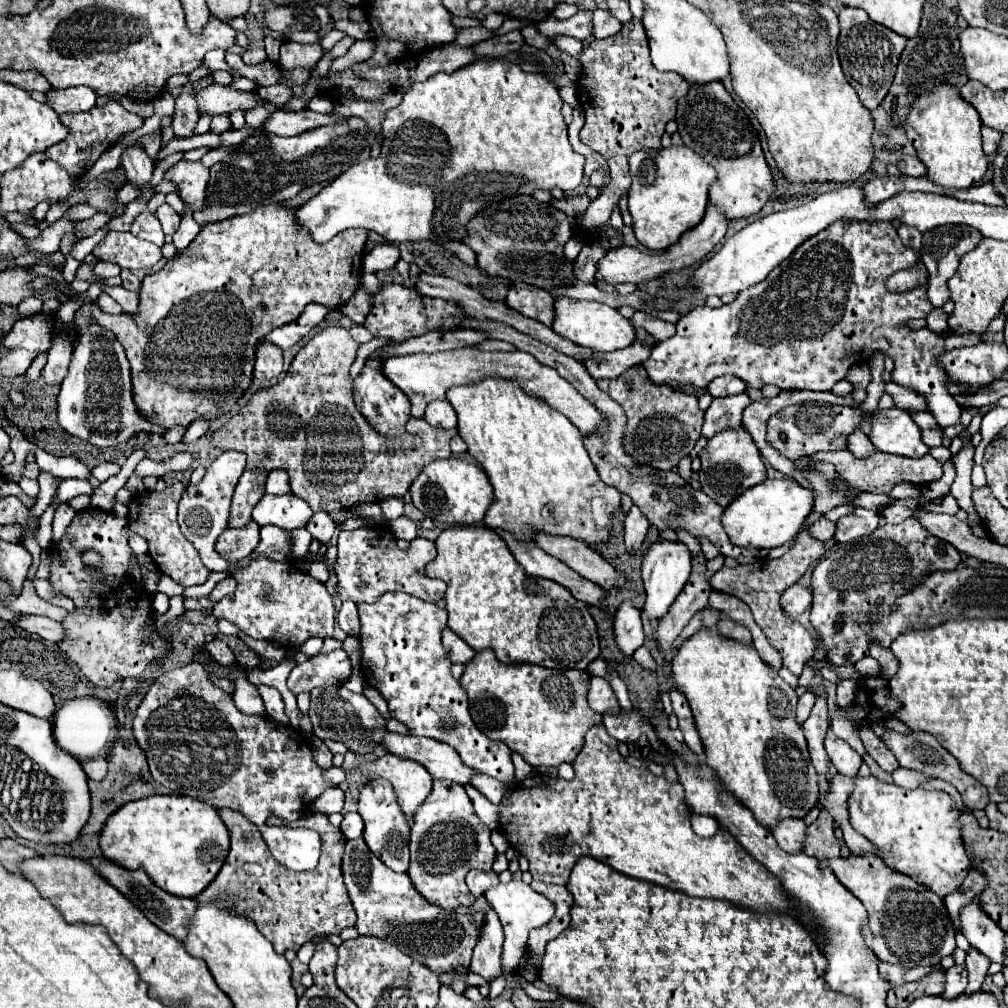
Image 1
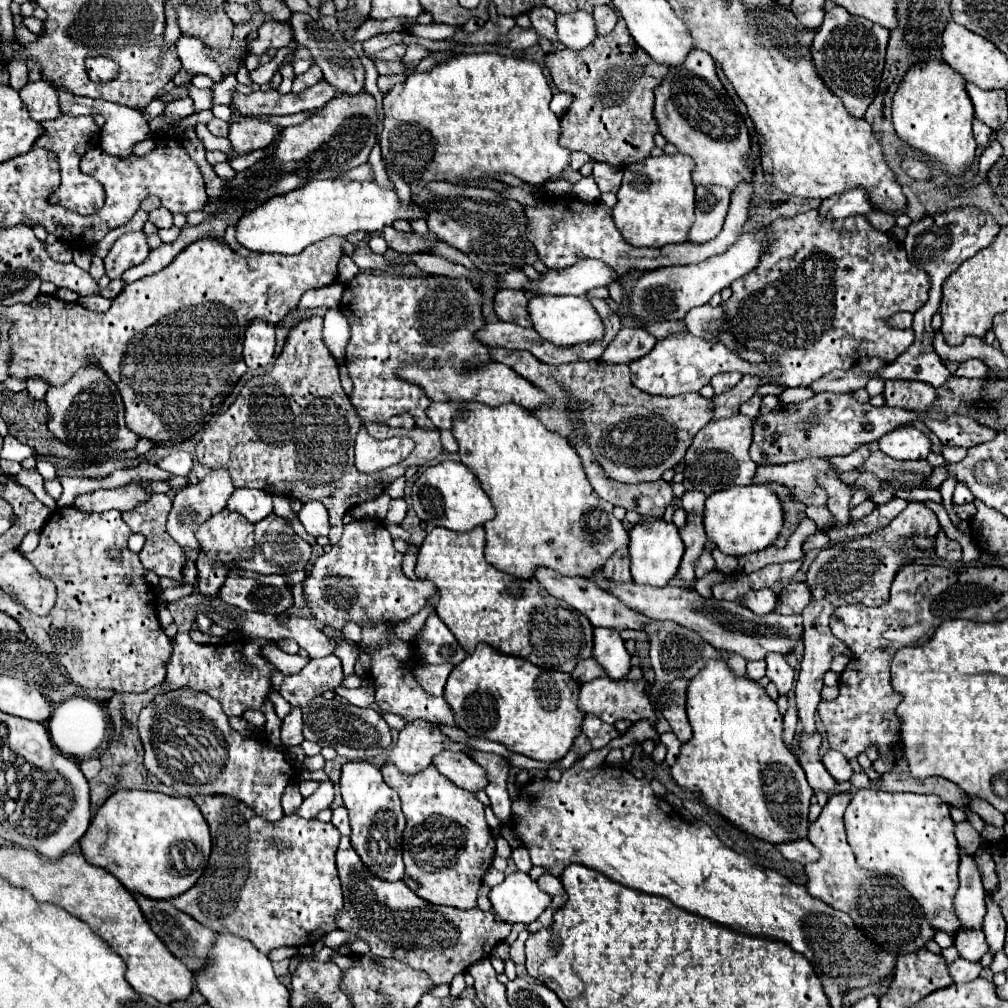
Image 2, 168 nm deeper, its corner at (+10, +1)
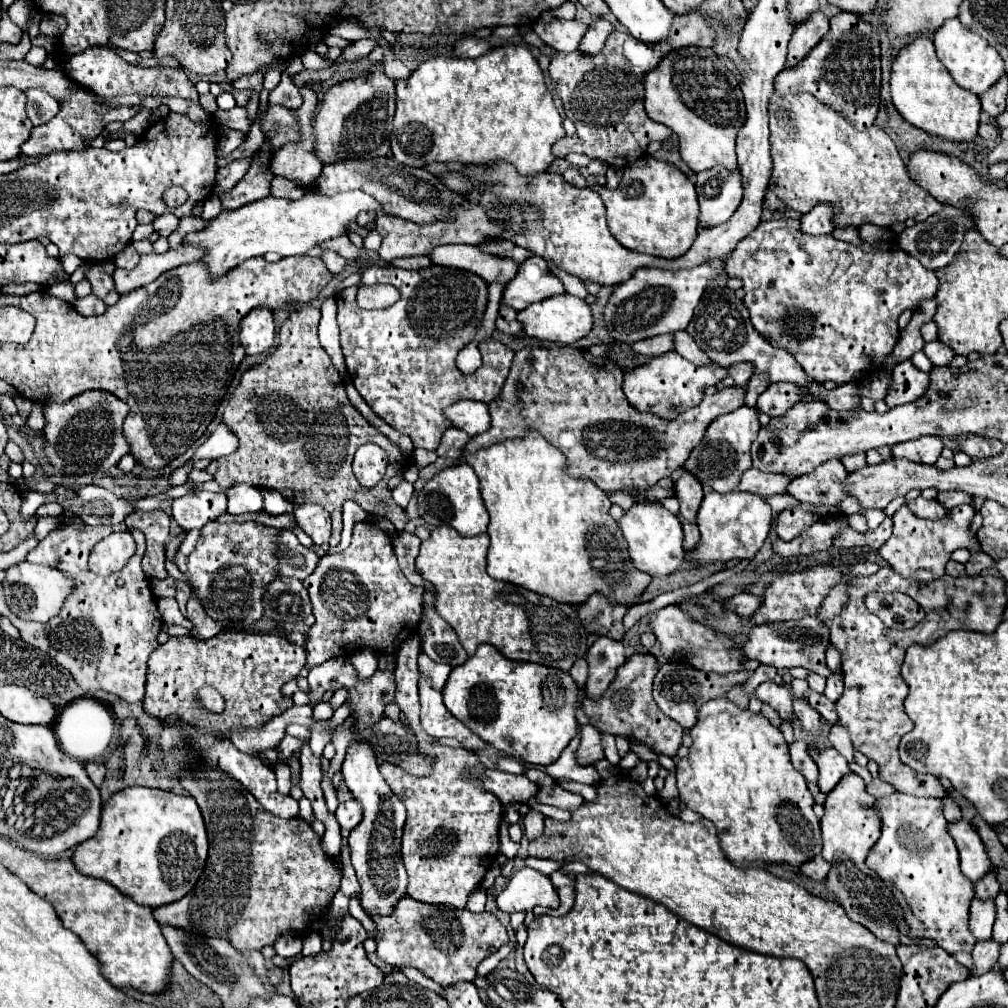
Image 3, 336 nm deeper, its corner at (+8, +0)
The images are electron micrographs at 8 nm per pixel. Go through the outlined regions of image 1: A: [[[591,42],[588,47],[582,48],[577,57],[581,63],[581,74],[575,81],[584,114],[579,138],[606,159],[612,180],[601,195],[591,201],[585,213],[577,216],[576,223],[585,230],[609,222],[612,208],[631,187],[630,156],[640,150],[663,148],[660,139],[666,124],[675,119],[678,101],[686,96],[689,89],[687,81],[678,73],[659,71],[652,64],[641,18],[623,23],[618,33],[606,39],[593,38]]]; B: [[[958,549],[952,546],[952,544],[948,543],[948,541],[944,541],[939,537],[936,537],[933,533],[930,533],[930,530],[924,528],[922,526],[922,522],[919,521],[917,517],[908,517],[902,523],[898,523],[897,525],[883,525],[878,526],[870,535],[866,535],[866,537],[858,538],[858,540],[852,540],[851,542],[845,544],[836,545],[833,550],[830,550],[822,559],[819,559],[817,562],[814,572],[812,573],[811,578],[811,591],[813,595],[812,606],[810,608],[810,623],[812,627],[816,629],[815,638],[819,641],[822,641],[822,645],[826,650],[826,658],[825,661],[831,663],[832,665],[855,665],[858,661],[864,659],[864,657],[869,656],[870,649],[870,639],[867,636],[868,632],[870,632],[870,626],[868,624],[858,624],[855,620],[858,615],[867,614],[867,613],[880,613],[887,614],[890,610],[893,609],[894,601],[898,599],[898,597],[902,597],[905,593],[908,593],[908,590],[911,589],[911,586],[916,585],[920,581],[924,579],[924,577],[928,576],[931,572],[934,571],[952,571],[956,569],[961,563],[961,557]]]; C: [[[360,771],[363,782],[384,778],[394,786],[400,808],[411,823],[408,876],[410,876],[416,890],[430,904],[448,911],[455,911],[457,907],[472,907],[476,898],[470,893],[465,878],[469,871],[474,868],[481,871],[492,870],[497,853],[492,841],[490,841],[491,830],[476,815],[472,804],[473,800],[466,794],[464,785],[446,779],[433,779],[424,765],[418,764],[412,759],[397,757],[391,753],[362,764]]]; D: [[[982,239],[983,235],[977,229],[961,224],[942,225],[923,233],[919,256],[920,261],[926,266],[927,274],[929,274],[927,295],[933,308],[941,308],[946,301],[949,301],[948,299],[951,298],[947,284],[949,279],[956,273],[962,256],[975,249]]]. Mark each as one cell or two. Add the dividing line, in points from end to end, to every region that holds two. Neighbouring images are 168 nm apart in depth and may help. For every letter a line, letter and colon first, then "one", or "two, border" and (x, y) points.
A: one
B: one
C: two, border (433, 779), (429, 793), (415, 809), (411, 823)
D: one

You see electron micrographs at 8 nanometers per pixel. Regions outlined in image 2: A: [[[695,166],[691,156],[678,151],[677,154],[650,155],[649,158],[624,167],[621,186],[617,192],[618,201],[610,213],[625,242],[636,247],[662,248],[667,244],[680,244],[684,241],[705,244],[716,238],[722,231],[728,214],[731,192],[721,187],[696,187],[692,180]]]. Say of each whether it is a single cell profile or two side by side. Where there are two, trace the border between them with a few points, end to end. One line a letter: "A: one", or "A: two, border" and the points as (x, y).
A: two, border (696, 187), (694, 189), (695, 219), (688, 229), (687, 240)

